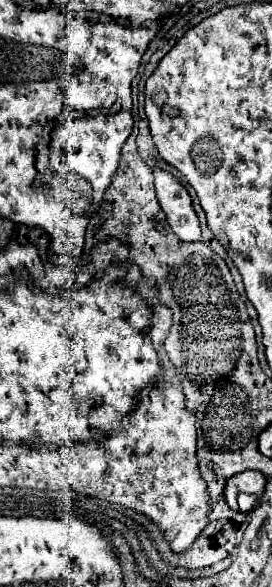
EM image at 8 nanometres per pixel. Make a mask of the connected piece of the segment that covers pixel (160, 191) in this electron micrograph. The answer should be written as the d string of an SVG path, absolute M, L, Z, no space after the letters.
M154 168L154 186L156 198L160 202L162 212L172 228L172 232L184 242L200 240L200 224L198 216L192 208L192 200L186 188L168 172Z

